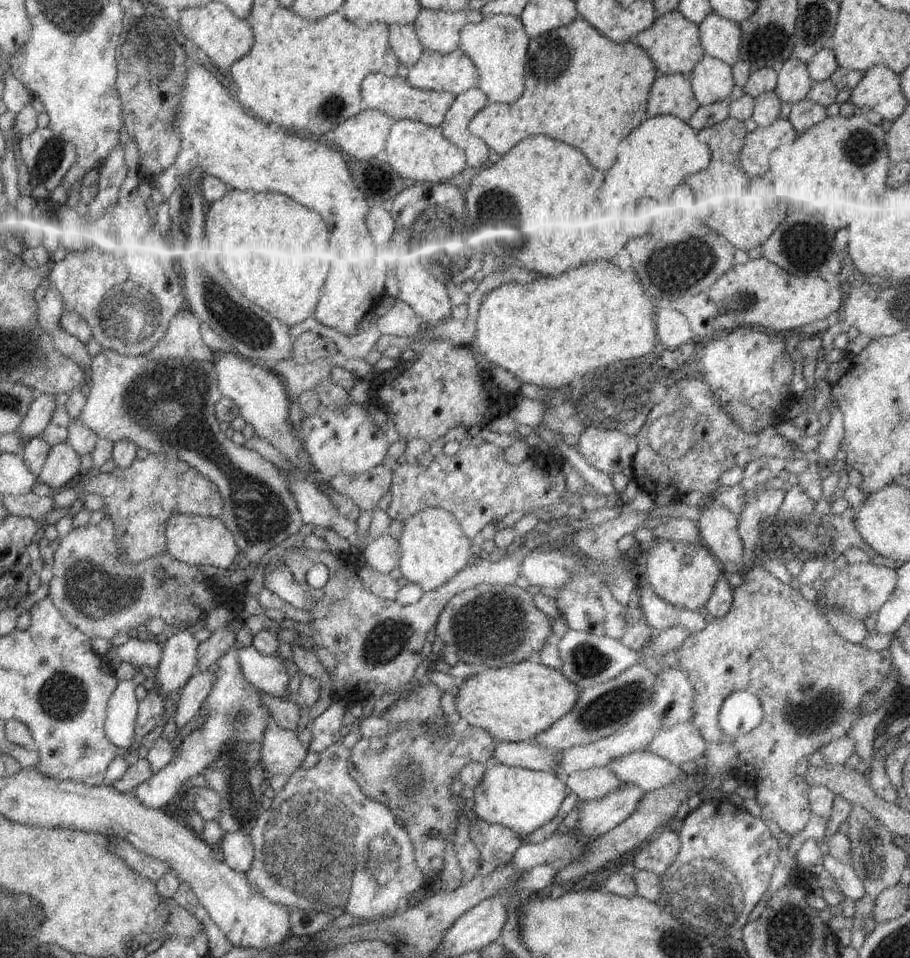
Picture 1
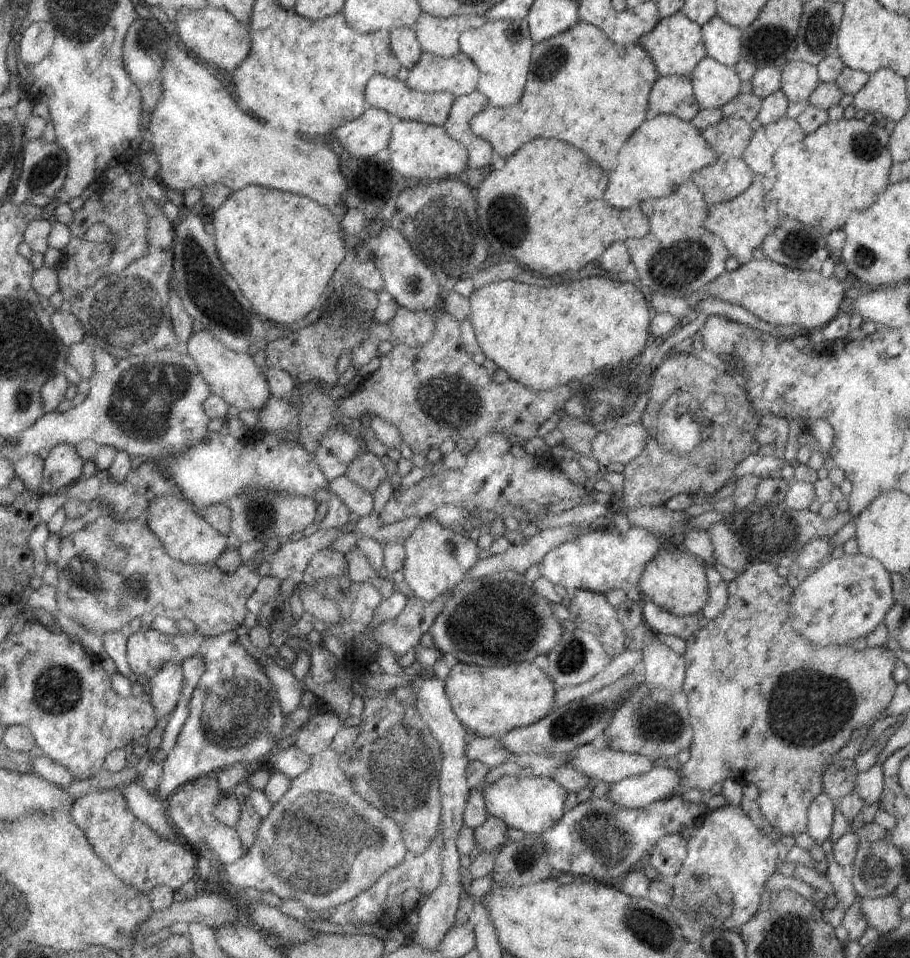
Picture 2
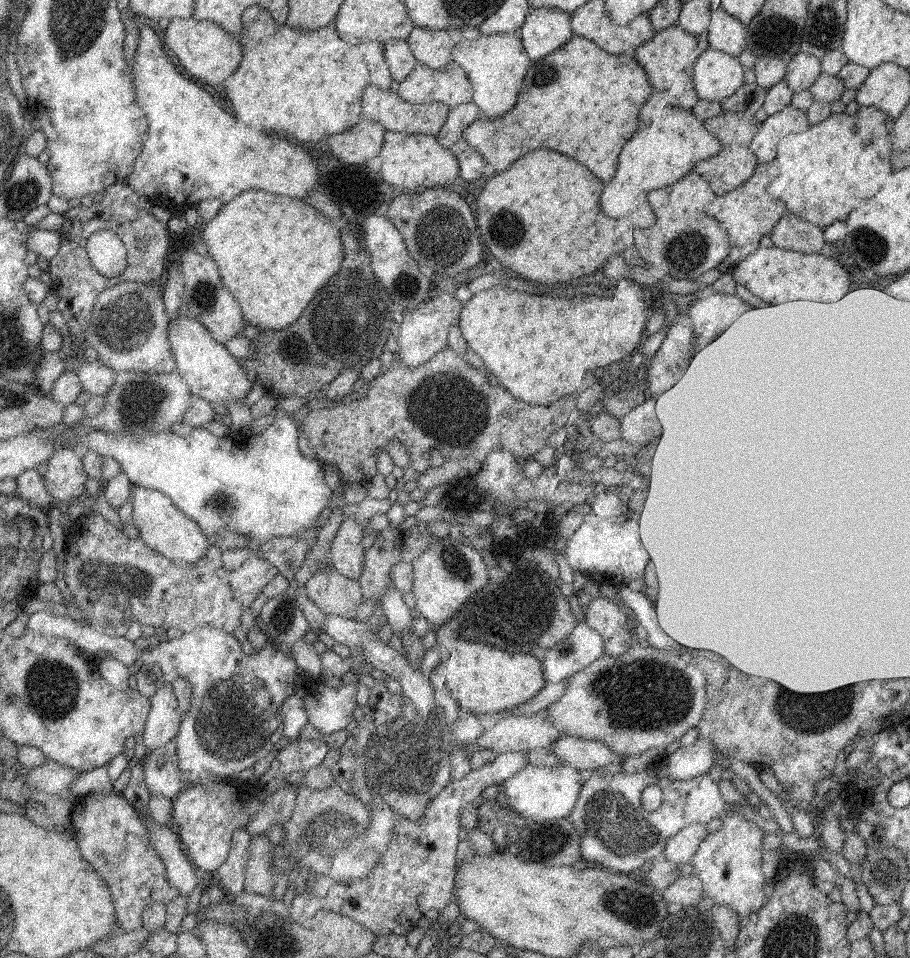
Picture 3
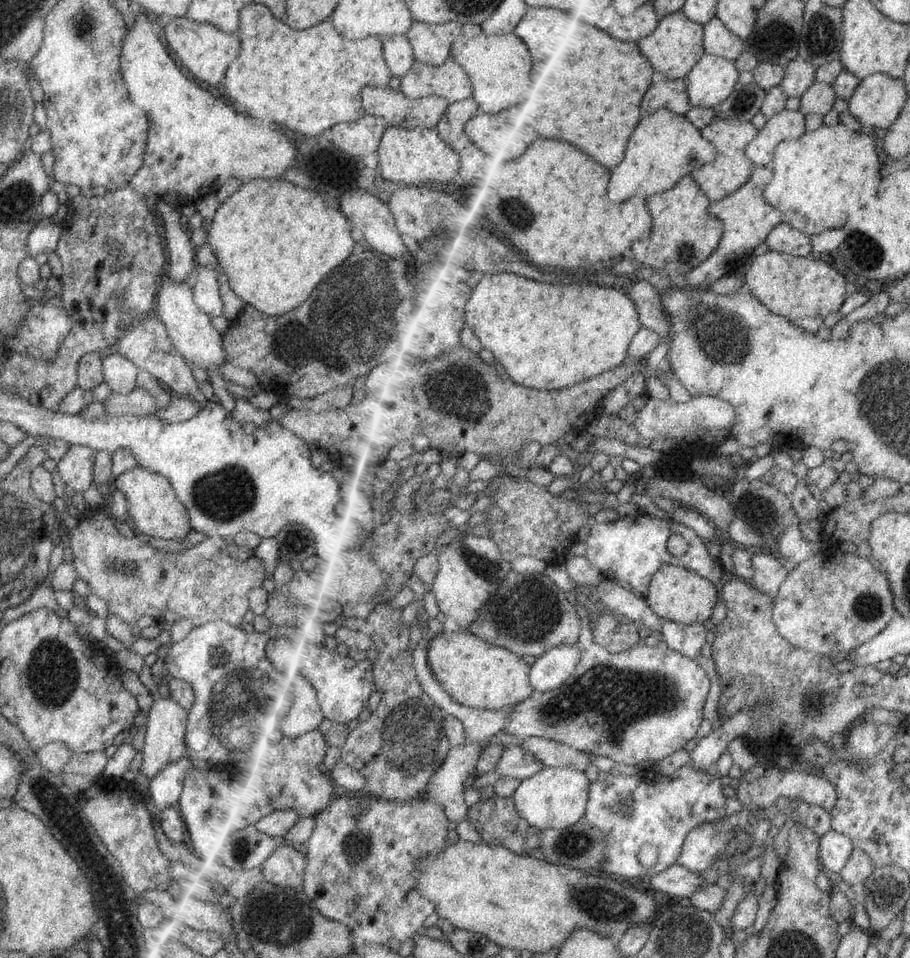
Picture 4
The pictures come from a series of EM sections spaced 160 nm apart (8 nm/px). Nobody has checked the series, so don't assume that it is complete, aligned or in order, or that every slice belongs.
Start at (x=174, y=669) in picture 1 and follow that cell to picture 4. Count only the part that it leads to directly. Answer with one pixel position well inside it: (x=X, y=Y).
(x=166, y=722)

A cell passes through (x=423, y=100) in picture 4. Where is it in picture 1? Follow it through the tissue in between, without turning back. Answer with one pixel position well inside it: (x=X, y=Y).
(x=393, y=96)

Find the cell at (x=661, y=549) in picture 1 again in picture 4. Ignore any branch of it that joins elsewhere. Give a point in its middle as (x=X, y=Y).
(x=675, y=594)

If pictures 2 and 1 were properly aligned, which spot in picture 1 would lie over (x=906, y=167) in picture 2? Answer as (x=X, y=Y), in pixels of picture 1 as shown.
(x=902, y=167)

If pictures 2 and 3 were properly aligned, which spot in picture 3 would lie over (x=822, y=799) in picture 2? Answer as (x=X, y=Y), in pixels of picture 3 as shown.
(x=826, y=789)

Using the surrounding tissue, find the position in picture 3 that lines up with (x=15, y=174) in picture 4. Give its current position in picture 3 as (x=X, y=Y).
(x=13, y=180)

